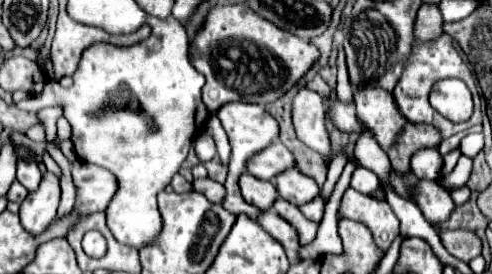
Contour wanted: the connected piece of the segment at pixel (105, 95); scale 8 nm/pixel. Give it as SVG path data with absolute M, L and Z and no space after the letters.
M167 17L167 21L155 19L149 39L133 45L131 49L119 49L115 45L91 45L91 49L83 51L73 81L75 83L71 89L62 89L55 81L49 80L41 95L22 100L16 106L27 108L26 111L30 112L29 128L38 123L37 113L47 105L63 107L65 119L73 127L71 141L77 157L81 161L101 165L119 177L119 193L105 211L113 237L119 243L135 249L151 245L163 229L163 219L157 207L157 193L171 183L173 175L187 157L193 135L201 131L203 121L209 117L207 107L201 101L201 87L205 85L205 77L191 65L185 27L179 21L173 21L173 17Z

